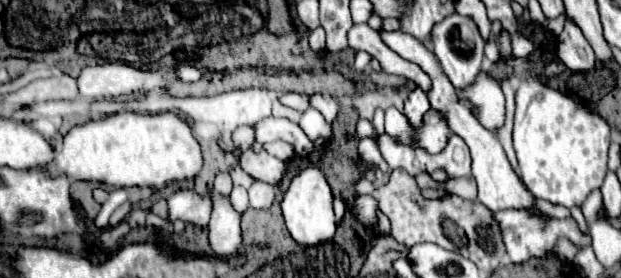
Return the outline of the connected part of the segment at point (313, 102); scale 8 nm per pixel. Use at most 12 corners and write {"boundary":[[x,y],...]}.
{"boundary":[[320,94],[308,96],[328,123],[337,117],[336,101]]}

